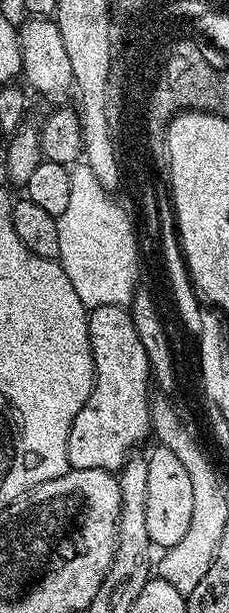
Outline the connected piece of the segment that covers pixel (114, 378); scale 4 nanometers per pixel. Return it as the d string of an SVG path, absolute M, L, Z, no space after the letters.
M120 305L99 307L89 313L89 342L93 352L93 390L71 423L67 455L75 469L117 471L149 433L151 374L147 352L135 331L130 310Z

